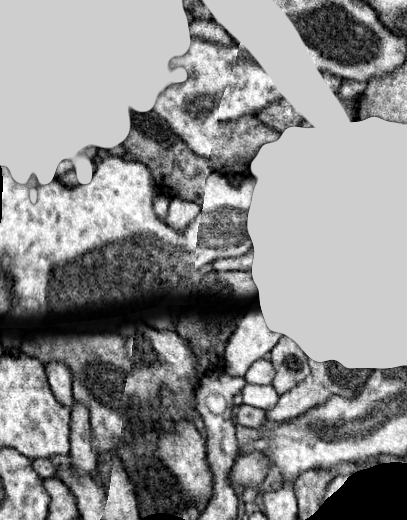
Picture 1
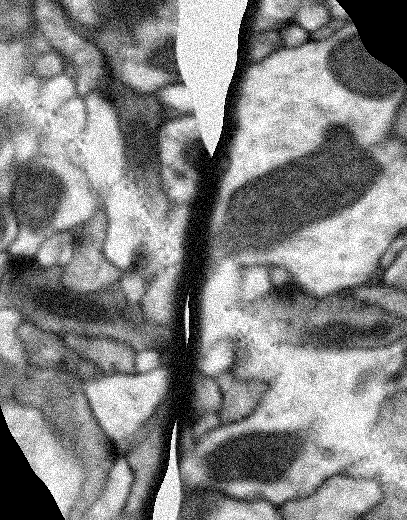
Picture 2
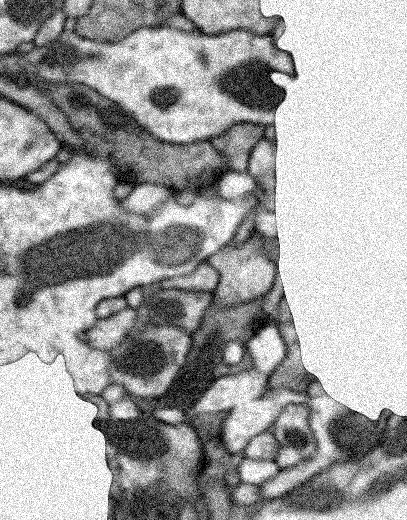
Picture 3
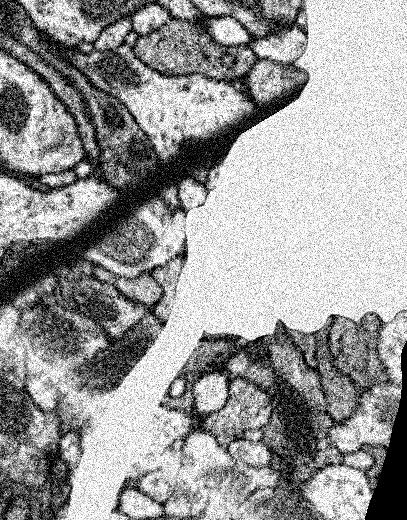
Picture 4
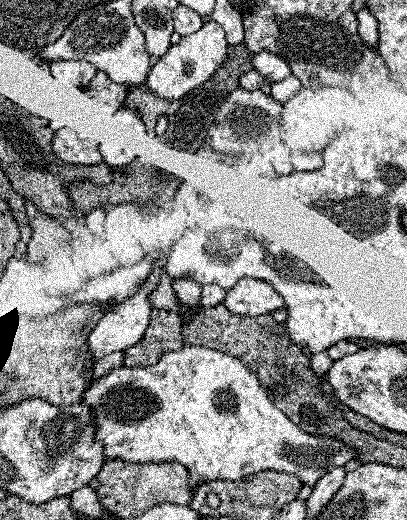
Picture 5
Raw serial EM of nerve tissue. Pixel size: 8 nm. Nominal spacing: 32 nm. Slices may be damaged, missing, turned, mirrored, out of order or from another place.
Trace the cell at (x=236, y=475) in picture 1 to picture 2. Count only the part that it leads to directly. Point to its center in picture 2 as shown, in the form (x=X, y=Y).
(x=14, y=20)

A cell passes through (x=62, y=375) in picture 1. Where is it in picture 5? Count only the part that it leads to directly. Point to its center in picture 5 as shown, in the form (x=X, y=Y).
(x=367, y=24)

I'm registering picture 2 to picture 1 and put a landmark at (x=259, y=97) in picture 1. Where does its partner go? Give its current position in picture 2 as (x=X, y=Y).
(x=273, y=402)

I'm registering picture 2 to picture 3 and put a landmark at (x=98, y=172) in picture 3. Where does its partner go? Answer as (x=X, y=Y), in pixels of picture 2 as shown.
(x=324, y=278)

